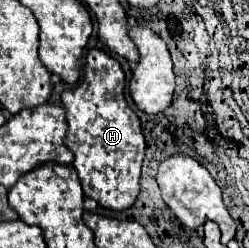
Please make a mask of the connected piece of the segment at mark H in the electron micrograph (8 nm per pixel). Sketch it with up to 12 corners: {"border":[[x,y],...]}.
{"border":[[90,50],[62,94],[84,196],[126,210],[144,134],[124,72]]}

